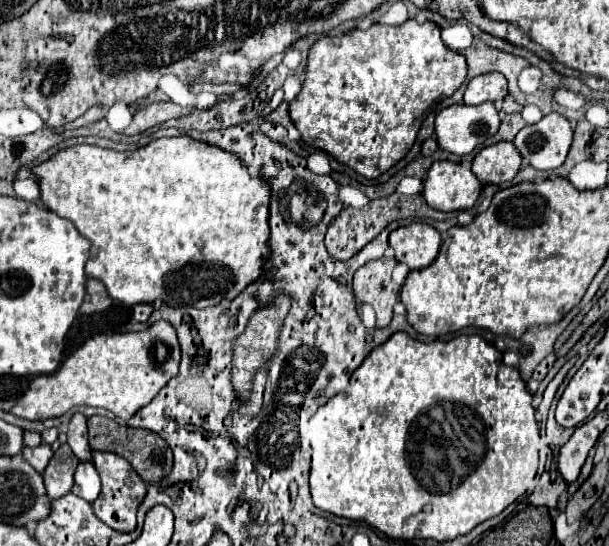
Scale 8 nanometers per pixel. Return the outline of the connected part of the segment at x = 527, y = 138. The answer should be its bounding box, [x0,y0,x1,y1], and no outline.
[513,114,573,170]

